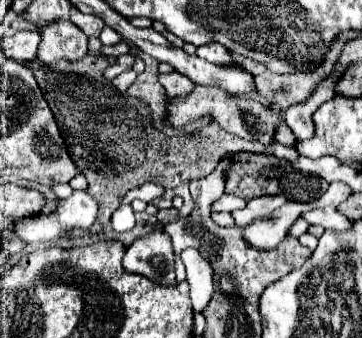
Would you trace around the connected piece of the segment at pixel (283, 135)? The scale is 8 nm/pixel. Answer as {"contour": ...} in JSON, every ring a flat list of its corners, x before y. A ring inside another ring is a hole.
{"contour":[[282,120,282,122,278,124,278,128,276,128,276,132,274,132,274,140,280,142,280,144,284,144,284,146,294,146,296,136,294,136,294,132,288,128,286,120]]}

